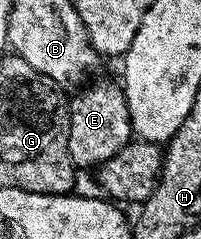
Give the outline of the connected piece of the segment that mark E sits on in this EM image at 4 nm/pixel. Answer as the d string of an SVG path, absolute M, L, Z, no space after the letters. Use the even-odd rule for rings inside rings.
M120 83L88 84L77 90L82 92L75 93L68 101L69 153L78 169L92 169L115 158L115 154L122 152L134 139L124 87Z

